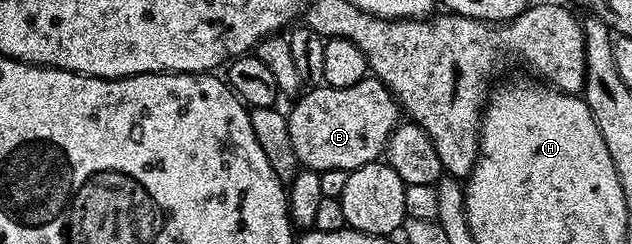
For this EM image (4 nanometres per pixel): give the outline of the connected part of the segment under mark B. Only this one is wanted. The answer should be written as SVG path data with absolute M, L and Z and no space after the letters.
M373 76L362 78L356 84L352 84L352 88L332 88L325 84L318 84L307 89L298 100L299 102L286 114L288 136L292 138L292 149L296 152L299 163L307 170L349 172L369 162L377 162L383 157L387 140L392 136L394 129L400 125L398 101L395 100L390 89Z

